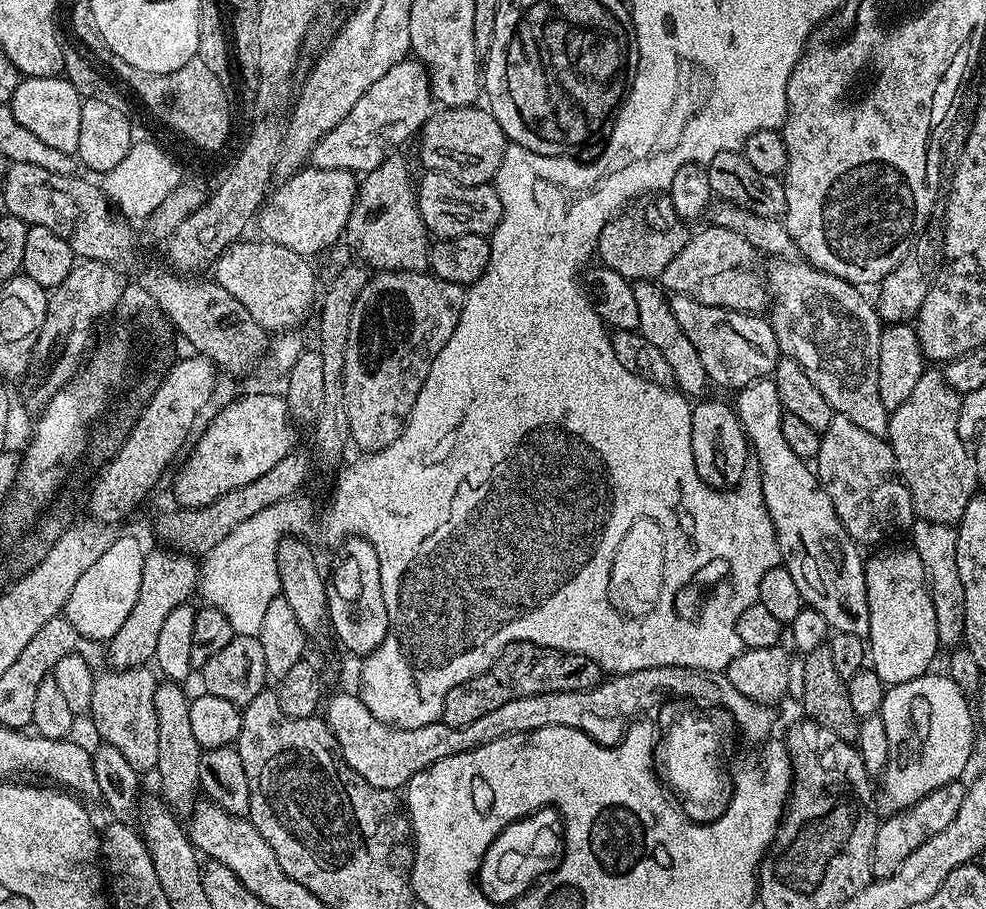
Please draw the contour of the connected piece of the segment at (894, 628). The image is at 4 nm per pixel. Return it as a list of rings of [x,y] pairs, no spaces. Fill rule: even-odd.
[[[910,546],[887,548],[875,551],[878,553],[870,558],[868,556],[864,565],[866,598],[870,613],[870,628],[866,642],[872,670],[882,678],[885,685],[891,686],[925,675],[931,669],[929,666],[937,650],[940,650],[940,643],[937,638],[937,618],[934,615],[932,596],[926,589],[925,571],[921,559]],[[918,595],[920,595],[920,607],[913,608],[909,596]]]

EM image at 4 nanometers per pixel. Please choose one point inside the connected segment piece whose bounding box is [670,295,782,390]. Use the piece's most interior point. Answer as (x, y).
(737, 348)

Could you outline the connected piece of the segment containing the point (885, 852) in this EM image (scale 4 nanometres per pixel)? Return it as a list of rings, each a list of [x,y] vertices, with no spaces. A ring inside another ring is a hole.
[[[963,779],[952,780],[946,786],[938,786],[938,790],[930,790],[918,802],[914,802],[909,808],[901,808],[893,811],[892,816],[888,816],[879,821],[874,834],[874,854],[872,855],[872,875],[876,880],[885,880],[890,874],[894,874],[934,834],[946,830],[950,822],[954,822],[954,814],[962,806],[962,798],[966,798],[968,793]]]

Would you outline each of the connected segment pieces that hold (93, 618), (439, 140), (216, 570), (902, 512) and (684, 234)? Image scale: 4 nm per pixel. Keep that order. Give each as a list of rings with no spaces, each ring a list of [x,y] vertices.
[[[117,535],[106,554],[102,554],[102,558],[98,558],[98,562],[94,562],[94,566],[90,566],[82,578],[78,578],[74,590],[70,590],[70,598],[64,603],[63,615],[68,617],[70,626],[74,626],[85,641],[107,642],[118,634],[122,622],[130,618],[130,610],[134,610],[138,590],[142,587],[145,555],[146,548],[140,545],[138,537]]]
[[[484,106],[444,108],[433,111],[418,133],[420,160],[430,172],[441,172],[454,182],[466,186],[478,186],[495,181],[498,166],[502,166],[502,154],[510,143],[502,126]]]
[[[275,504],[266,506],[266,510],[258,510],[254,518],[246,518],[242,526],[230,530],[230,534],[226,534],[226,538],[222,538],[200,564],[198,596],[204,599],[201,601],[205,605],[221,612],[237,636],[259,636],[262,618],[270,602],[281,595],[276,551],[281,539],[291,533],[288,532],[291,528],[308,520],[306,509],[288,507],[292,506]]]
[[[833,415],[830,426],[826,426],[826,430],[821,435],[820,449],[814,461],[814,471],[826,494],[830,496],[842,526],[857,545],[878,544],[874,546],[880,546],[885,543],[883,540],[887,536],[892,536],[903,528],[904,531],[911,529],[914,519],[912,495],[901,480],[900,473],[896,471],[896,459],[887,439],[862,430],[862,426],[854,426],[850,418]]]
[[[649,194],[632,201],[621,210],[606,226],[596,241],[596,252],[603,267],[622,274],[630,281],[655,281],[670,266],[674,254],[682,250],[690,232],[685,221],[674,210],[671,200],[664,194]]]

